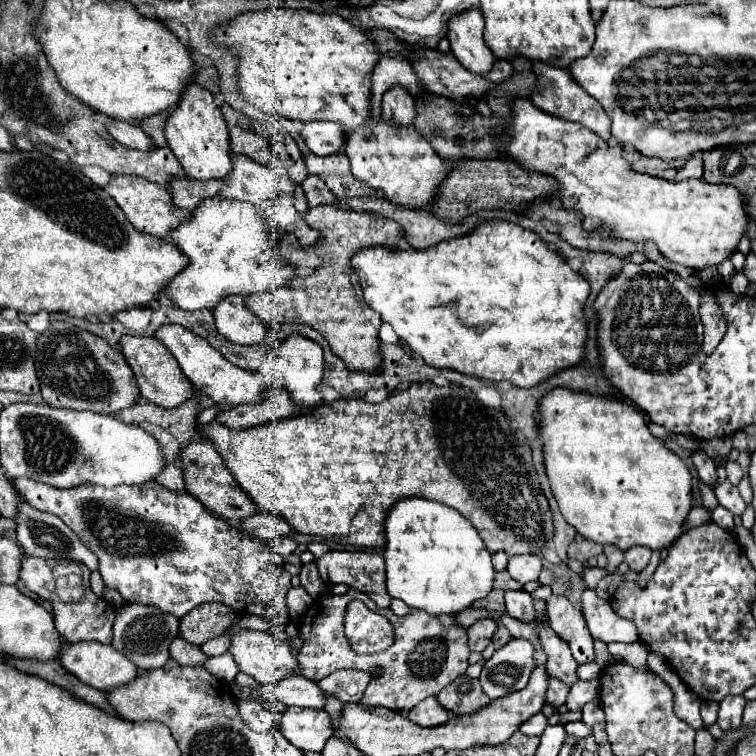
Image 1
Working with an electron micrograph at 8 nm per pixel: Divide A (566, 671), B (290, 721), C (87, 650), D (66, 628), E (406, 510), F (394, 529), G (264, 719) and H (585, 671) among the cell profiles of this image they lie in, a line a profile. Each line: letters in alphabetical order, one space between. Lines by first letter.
A
B
C
D
E F
G
H

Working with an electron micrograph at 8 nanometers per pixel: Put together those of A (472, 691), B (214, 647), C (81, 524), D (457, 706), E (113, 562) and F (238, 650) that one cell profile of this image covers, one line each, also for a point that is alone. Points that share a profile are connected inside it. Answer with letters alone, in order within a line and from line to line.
A D
B
C E
F

